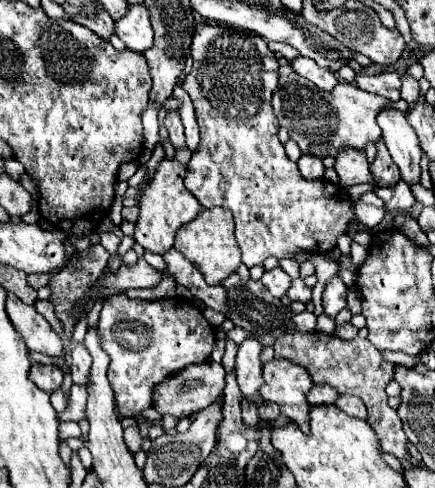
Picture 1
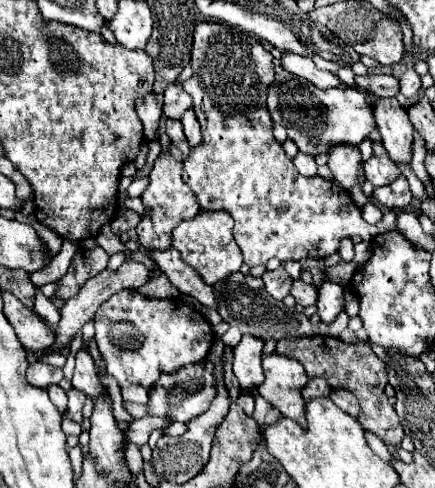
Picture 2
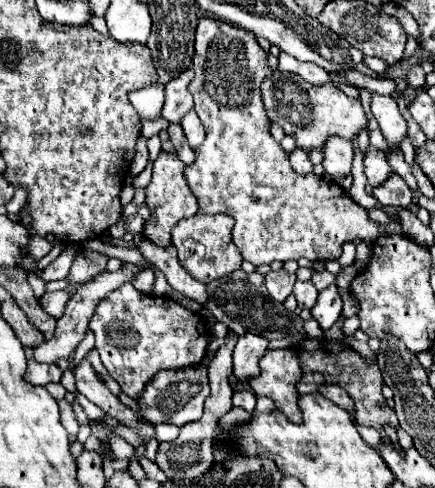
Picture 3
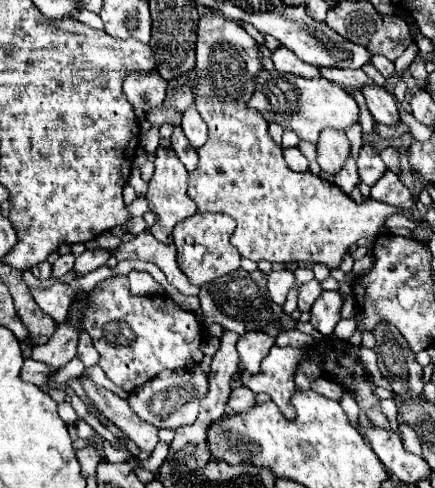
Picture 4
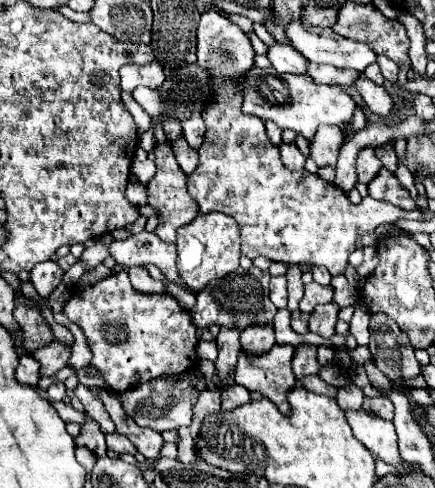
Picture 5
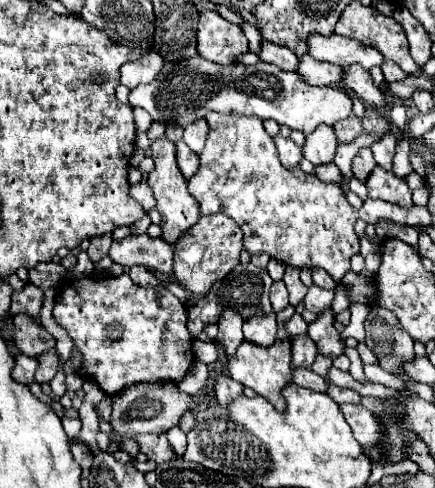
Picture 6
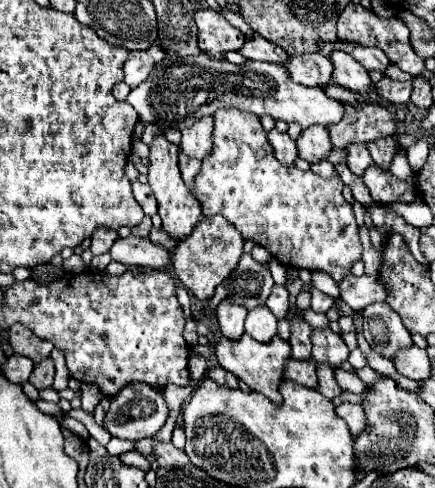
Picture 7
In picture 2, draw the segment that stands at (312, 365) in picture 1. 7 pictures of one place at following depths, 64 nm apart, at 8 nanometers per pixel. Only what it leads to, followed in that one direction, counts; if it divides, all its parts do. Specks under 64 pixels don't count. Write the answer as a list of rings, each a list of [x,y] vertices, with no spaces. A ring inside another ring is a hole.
[[[330,336],[284,338],[284,340],[278,342],[276,352],[284,354],[284,356],[290,356],[290,358],[296,358],[304,366],[304,370],[310,378],[322,376],[322,378],[328,380],[328,384],[332,388],[344,388],[344,390],[352,392],[360,402],[358,422],[366,430],[380,436],[384,440],[384,444],[400,446],[404,430],[402,430],[402,424],[398,420],[396,410],[388,404],[388,396],[382,390],[382,386],[388,384],[386,368],[384,368],[384,362],[370,350],[368,342],[346,344],[346,342],[342,342],[338,338],[330,338]]]

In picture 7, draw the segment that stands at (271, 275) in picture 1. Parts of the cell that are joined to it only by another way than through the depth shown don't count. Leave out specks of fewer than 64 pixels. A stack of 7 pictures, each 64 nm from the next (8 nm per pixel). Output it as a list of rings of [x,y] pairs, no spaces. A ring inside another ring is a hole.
[[[274,286],[270,298],[266,300],[266,306],[270,308],[270,312],[272,312],[278,320],[286,318],[286,312],[288,312],[288,308],[290,308],[290,302],[288,302],[288,290],[286,290],[284,286]]]

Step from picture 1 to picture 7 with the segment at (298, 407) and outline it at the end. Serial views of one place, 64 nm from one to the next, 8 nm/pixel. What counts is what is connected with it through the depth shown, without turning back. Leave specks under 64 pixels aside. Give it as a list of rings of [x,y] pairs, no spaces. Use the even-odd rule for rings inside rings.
[[[214,326],[212,330],[212,338],[214,338],[214,356],[224,370],[230,370],[232,374],[236,374],[242,382],[250,386],[250,390],[264,394],[272,404],[278,406],[282,402],[278,384],[284,376],[284,362],[288,362],[290,358],[290,344],[286,340],[274,336],[272,342],[260,344],[252,340],[252,336],[248,336],[246,332],[240,336],[240,340],[228,340],[226,336],[222,336],[218,326]]]

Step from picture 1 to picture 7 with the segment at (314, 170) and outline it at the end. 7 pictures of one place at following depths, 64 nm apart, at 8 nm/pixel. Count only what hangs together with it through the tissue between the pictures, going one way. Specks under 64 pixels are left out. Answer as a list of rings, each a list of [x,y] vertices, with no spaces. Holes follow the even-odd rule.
[[[272,128],[270,132],[266,132],[270,146],[274,148],[274,156],[280,164],[284,166],[292,166],[296,160],[296,142],[288,136],[288,134],[280,134],[276,128]]]

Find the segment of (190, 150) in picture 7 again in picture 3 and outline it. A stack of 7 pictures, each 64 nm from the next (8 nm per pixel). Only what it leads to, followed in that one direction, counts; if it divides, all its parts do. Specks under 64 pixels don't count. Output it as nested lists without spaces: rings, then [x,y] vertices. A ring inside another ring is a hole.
[[[190,110],[182,118],[182,128],[184,128],[184,134],[186,134],[192,148],[198,148],[204,142],[206,132],[204,132],[204,126],[202,126],[202,122],[200,122],[200,118],[198,118],[198,114],[194,110]]]

